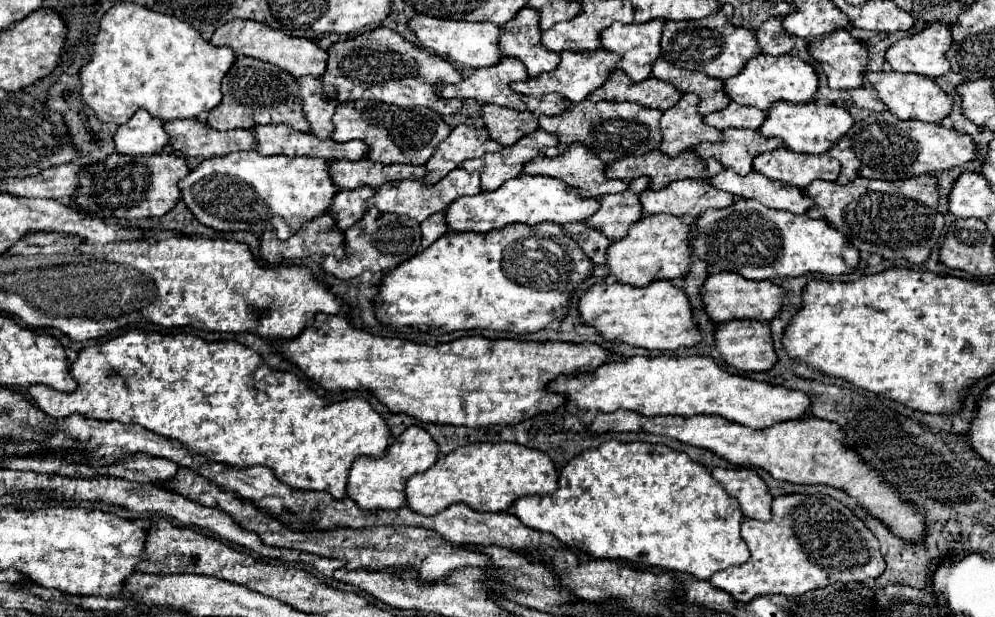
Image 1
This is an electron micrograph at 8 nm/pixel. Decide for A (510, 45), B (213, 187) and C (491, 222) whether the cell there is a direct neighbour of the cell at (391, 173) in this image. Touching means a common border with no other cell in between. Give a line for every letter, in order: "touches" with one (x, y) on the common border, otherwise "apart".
A: apart
B: touches (331, 177)
C: apart

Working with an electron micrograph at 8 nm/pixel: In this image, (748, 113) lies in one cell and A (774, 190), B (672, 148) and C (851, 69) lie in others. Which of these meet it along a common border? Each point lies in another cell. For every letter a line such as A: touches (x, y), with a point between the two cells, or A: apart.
A: apart
B: touches (710, 125)
C: apart

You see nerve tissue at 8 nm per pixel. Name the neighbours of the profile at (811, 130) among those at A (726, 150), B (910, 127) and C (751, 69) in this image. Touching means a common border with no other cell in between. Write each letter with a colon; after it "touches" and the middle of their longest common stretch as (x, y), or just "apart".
A: touches (771, 136)
B: touches (841, 137)
C: touches (790, 103)

